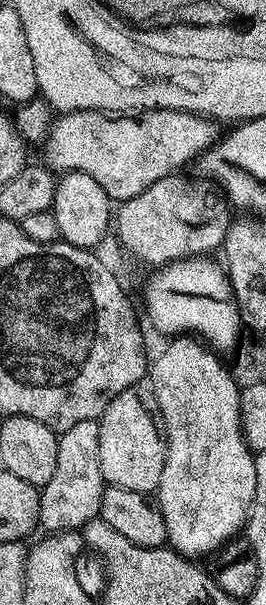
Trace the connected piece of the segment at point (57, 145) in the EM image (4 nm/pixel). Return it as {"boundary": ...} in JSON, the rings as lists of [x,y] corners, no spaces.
{"boundary":[[[150,109],[147,113],[139,115],[109,115],[106,113],[99,113],[98,111],[74,111],[73,113],[65,113],[55,118],[52,126],[52,131],[45,142],[44,157],[47,168],[53,171],[75,171],[78,173],[85,173],[90,175],[90,179],[98,182],[98,187],[102,187],[102,191],[106,191],[106,195],[112,198],[113,202],[119,203],[121,201],[129,201],[134,199],[134,195],[142,195],[142,191],[146,191],[146,187],[150,187],[154,183],[158,183],[164,177],[171,177],[184,164],[193,162],[201,153],[215,145],[218,140],[217,126],[211,120],[205,117],[195,117],[192,113],[179,113],[173,109]]]}

